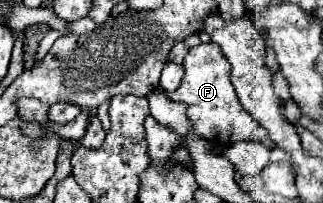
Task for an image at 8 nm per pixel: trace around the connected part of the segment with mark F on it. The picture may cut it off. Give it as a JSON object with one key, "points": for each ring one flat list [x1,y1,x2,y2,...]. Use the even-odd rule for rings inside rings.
{"points":[[213,42,202,43,198,47,192,47,190,53,184,59,184,79,180,83,180,87,170,93,170,99,174,101,182,101,188,105,188,119,194,125,194,131,204,137,210,143,220,143,220,145,232,145,236,141,248,139,248,141,258,141,258,143,266,143,268,147,272,147,272,141,266,133,266,129,262,125,258,125,254,121,254,117,250,113,246,113,246,109,242,109,234,87,230,85,230,65,226,65,226,57,222,57,222,49,218,49,218,45]]}

